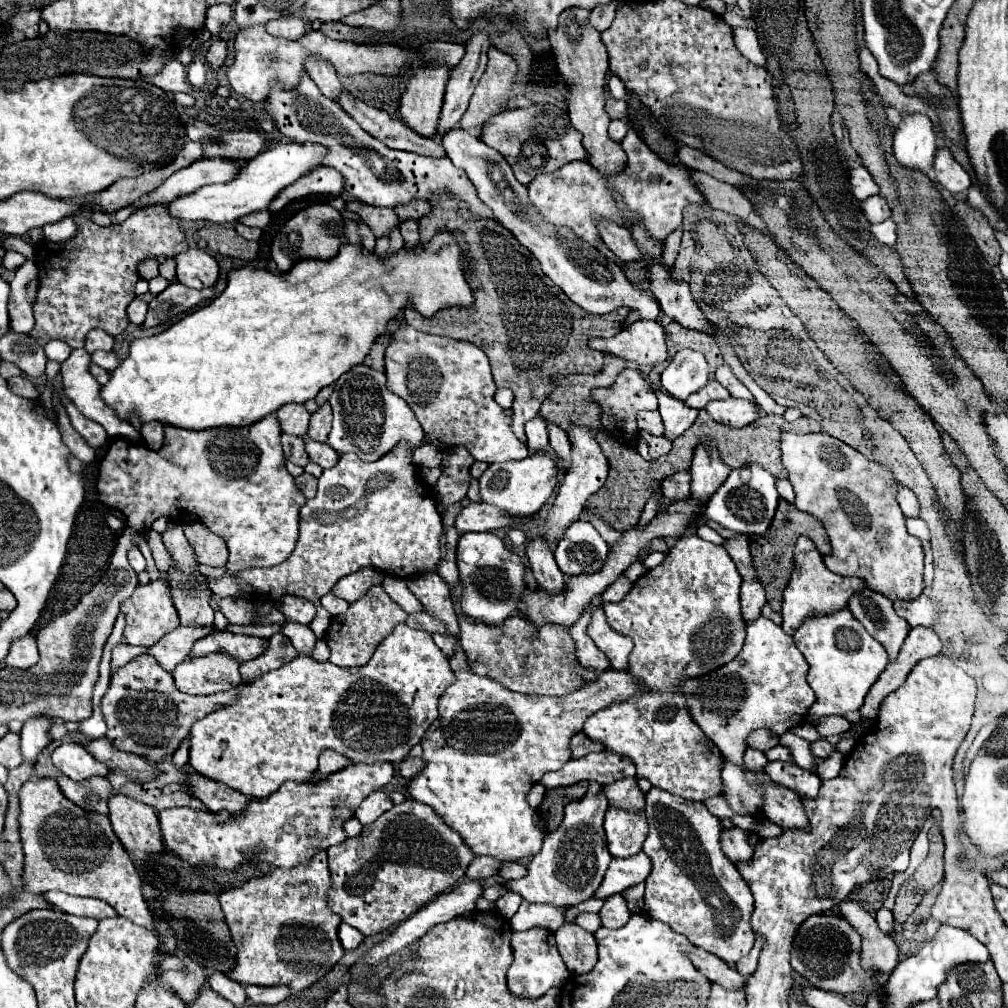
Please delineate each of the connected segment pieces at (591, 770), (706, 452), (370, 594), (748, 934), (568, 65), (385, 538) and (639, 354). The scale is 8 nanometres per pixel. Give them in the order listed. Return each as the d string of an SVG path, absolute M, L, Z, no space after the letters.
M596 752L596 754L586 754L584 758L578 760L568 760L562 770L556 772L546 772L540 780L544 788L560 788L560 786L572 786L582 780L594 780L600 786L612 784L622 778L634 778L636 770L630 760L610 754L610 752Z
M698 446L694 452L692 468L690 468L690 494L696 502L706 506L706 502L714 496L714 490L722 486L730 466L720 462L718 450L714 446Z
M372 586L358 602L352 602L348 610L340 616L334 616L324 640L330 646L330 662L336 666L364 666L368 658L374 654L378 642L392 632L398 622L406 622L408 614L382 590L382 586Z
M658 788L646 794L644 812L650 830L642 850L654 864L646 878L646 912L670 924L672 930L690 938L698 948L736 966L740 958L748 956L750 942L754 942L750 926L754 898L736 866L722 854L720 820L710 814L702 802L690 802Z
M566 8L558 16L558 26L548 32L548 40L556 54L558 70L564 76L566 84L572 86L568 98L568 116L576 130L584 136L584 146L588 150L588 162L594 164L604 176L622 172L626 164L626 154L622 146L608 138L610 118L604 112L604 76L608 72L608 54L606 46L600 40L600 32L590 26L590 10Z
M398 446L390 454L382 456L372 464L362 464L362 460L348 452L340 456L340 462L334 468L328 468L318 478L318 492L312 500L308 500L300 510L300 536L294 552L276 566L268 568L252 568L252 586L250 586L250 568L242 572L234 572L232 576L250 588L250 596L254 598L278 598L284 594L302 596L314 604L330 592L332 584L364 566L374 566L390 576L408 578L418 572L434 570L440 560L440 534L442 534L442 518L436 510L436 504L430 496L426 496L424 486L416 480L416 470L412 464L412 448Z
M638 320L612 338L592 338L588 346L640 366L656 366L668 358L664 336L664 328L656 320Z

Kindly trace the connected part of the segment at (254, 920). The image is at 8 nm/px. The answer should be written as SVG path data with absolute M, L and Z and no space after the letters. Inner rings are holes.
M320 850L304 864L294 868L274 868L268 874L250 878L238 888L222 892L220 904L232 942L236 942L238 948L236 964L228 976L240 984L284 984L290 988L292 996L298 996L314 982L322 980L344 956L344 948L336 934L342 918L328 908L326 896L330 886L332 878L328 872L326 850ZM236 908L240 912L234 912Z

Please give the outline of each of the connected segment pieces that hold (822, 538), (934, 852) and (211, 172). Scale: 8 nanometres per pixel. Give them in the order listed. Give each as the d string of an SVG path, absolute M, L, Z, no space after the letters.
M780 500L774 520L770 524L770 530L762 536L750 536L750 552L752 552L756 578L764 584L766 600L768 600L770 608L776 612L780 612L780 608L782 608L782 592L794 570L794 544L800 536L808 536L822 556L828 556L832 552L830 540L828 540L828 534L826 534L822 522L806 512L800 512L796 506L788 504L786 500Z
M934 824L928 832L930 840L930 852L926 860L918 866L918 870L902 884L898 896L896 896L896 906L894 906L894 920L896 920L896 932L900 930L900 924L906 922L906 918L914 912L918 902L922 900L924 892L930 890L934 884L938 884L944 878L944 838Z
M200 158L198 162L190 164L188 168L178 170L168 180L164 180L156 190L140 196L130 206L156 206L156 204L168 204L176 198L188 196L196 192L198 188L214 182L228 182L234 178L236 170L240 170L240 164L234 160L222 160L222 158Z

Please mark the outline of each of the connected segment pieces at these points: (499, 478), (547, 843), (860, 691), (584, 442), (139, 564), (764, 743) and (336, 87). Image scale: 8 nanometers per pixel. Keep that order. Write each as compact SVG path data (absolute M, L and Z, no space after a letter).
M544 452L532 454L524 460L510 460L500 464L490 464L488 470L478 478L480 482L480 498L482 502L496 506L512 518L526 518L540 510L540 506L548 500L556 486L558 466L556 460Z
M588 792L582 800L566 806L566 816L556 832L546 834L542 850L528 862L528 874L520 880L504 882L506 890L520 894L532 904L554 904L554 906L572 906L588 900L600 886L604 872L612 860L606 850L604 840L604 812L608 802L604 794Z
M842 608L828 616L812 616L794 634L796 648L804 654L810 672L808 684L816 694L816 702L810 708L808 724L816 724L824 716L844 716L846 712L860 710L872 684L888 666L886 650L876 642L866 628L852 616L848 608Z
M574 426L574 430L568 432L568 438L572 442L572 466L566 472L566 476L564 476L560 488L558 488L558 494L554 498L554 504L548 510L548 516L546 516L546 520L542 524L542 532L540 532L540 536L550 546L556 546L558 544L558 538L562 538L562 534L566 532L566 526L570 526L572 522L576 522L580 518L586 500L606 482L606 476L608 476L606 474L608 472L608 462L602 456L598 442L594 440L592 432L588 432L588 428Z
M132 548L130 552L128 552L128 562L130 562L130 566L140 574L144 568L146 568L146 562L144 562L144 556L142 556L142 552L138 550L138 548Z
M754 730L750 736L748 736L748 746L750 748L756 748L756 750L770 750L774 746L778 746L778 736L770 730Z
M310 58L310 60L306 62L306 72L308 72L308 76L314 80L314 84L320 88L320 92L322 92L326 98L330 98L330 100L334 100L334 102L340 100L344 88L342 88L342 82L340 82L336 70L334 70L328 62Z

